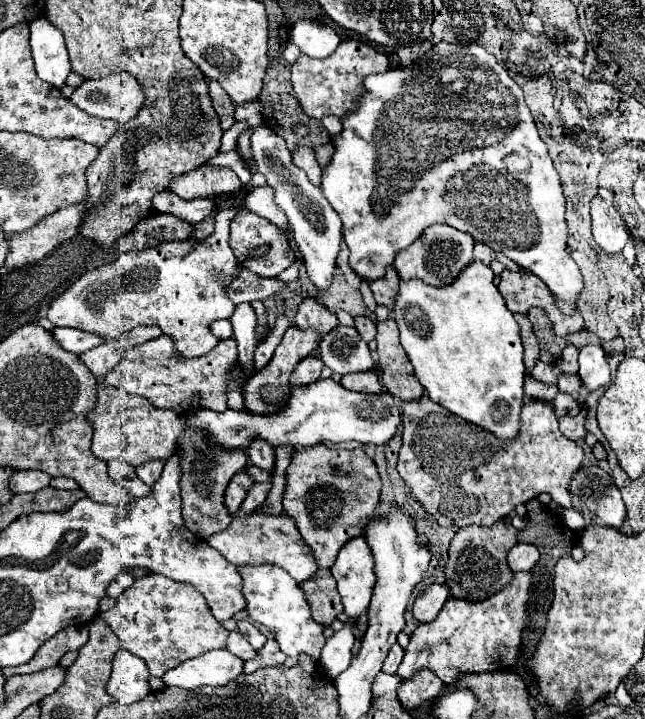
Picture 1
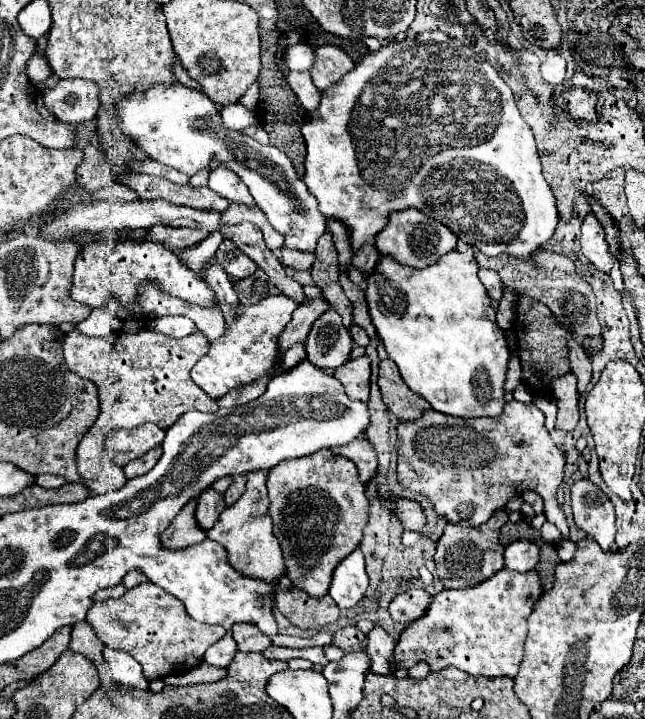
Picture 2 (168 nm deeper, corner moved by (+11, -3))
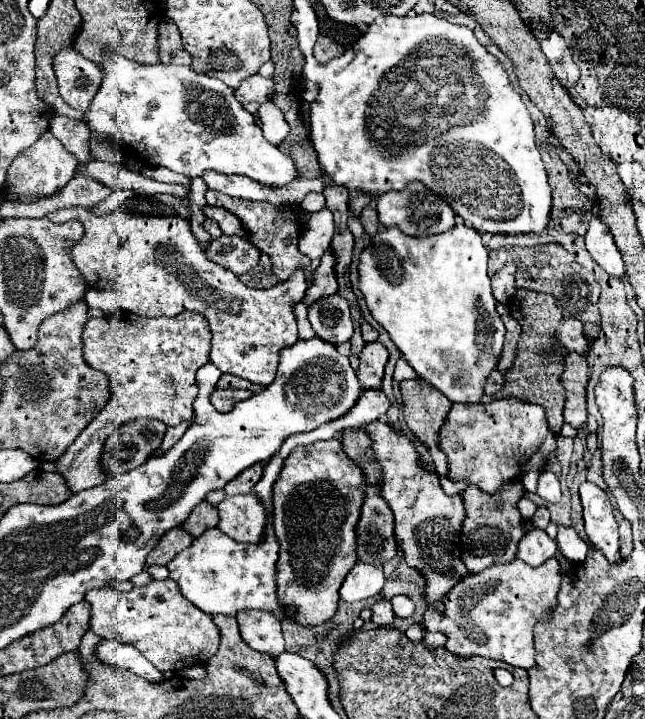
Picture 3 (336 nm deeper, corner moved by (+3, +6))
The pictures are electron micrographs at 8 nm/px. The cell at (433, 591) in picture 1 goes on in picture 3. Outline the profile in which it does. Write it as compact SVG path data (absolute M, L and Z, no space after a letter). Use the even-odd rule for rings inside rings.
M394 596L390 602L392 602L394 614L396 614L398 618L408 618L408 616L412 616L412 612L414 612L414 602L412 602L408 596Z

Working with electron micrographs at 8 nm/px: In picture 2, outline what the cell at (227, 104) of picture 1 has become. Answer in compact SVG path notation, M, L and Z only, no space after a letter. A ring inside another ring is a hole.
M174 61L172 71L174 71L176 79L178 79L182 85L188 85L190 89L196 89L196 91L204 91L204 89L200 89L200 85L196 85L196 81L192 81L192 79L188 77L188 71L186 71L186 69L180 65L180 61Z

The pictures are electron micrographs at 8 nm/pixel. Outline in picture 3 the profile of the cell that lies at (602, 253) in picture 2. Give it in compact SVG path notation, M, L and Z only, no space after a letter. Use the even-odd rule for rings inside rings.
M592 218L588 224L586 250L590 252L594 262L598 262L600 268L606 270L610 276L618 276L618 278L624 276L622 256L612 240L608 228L604 226L604 222L600 218Z

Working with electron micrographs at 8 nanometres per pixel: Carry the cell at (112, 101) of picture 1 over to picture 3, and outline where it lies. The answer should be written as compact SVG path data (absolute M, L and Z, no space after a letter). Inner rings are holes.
M74 46L60 48L52 62L62 100L74 110L88 110L102 84L102 70L74 50Z

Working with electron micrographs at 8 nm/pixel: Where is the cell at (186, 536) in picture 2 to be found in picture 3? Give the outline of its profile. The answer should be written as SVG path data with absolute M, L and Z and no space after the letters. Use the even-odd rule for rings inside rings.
M174 528L172 532L166 532L160 542L154 546L154 550L148 554L146 566L154 566L154 564L162 564L166 566L178 552L182 552L184 548L188 548L192 544L192 536L188 536L188 532L184 532L182 528Z

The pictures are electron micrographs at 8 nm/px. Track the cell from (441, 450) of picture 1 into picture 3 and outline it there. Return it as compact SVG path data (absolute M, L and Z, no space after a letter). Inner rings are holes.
M516 398L492 400L490 404L452 404L452 410L440 430L440 448L448 456L450 476L452 480L470 480L472 484L480 486L480 490L492 494L504 482L516 480L520 474L530 470L542 470L548 456L556 454L556 438L548 430L544 408L536 404L524 404Z

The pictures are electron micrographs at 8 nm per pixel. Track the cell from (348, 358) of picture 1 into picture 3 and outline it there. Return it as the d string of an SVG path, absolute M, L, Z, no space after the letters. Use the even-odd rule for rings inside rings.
M322 296L316 300L316 304L308 306L308 320L322 340L328 340L332 344L340 344L352 338L352 320L348 302L338 296Z

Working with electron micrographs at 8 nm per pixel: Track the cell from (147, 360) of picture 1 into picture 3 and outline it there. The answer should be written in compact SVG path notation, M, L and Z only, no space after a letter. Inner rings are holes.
M120 310L112 316L88 320L82 334L84 360L110 378L112 396L102 412L56 460L56 472L64 476L68 490L76 494L100 486L110 478L104 476L100 454L104 440L124 422L144 416L162 420L166 426L176 426L192 418L192 402L198 396L196 370L210 362L210 340L208 322L196 312L182 312L176 318L142 318Z

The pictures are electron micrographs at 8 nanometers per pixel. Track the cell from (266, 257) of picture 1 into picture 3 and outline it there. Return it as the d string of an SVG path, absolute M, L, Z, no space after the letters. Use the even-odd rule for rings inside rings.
M220 236L218 240L212 240L206 248L208 260L228 268L236 276L250 272L260 258L260 250L246 242L242 236Z

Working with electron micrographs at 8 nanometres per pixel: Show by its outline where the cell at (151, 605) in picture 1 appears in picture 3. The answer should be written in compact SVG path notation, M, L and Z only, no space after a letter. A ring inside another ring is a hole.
M172 578L152 580L148 586L130 592L96 588L86 594L86 600L92 604L90 628L96 636L132 644L160 672L204 666L218 652L220 632L212 616L190 604Z

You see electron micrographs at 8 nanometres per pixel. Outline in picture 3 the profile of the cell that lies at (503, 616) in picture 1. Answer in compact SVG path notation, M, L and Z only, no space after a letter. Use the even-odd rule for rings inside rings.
M516 558L508 564L496 564L484 572L466 576L444 596L446 612L426 610L422 622L428 632L444 632L448 636L446 648L458 656L476 654L528 670L534 666L534 626L556 608L560 582L562 574L556 558L538 568Z

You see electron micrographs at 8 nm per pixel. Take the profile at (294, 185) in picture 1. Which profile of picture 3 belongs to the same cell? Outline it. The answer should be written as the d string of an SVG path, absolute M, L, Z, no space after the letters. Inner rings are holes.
M112 50L104 52L102 70L104 80L88 108L88 126L113 139L118 150L130 146L137 159L188 178L214 170L242 174L268 186L296 180L292 158L262 136L254 116L244 110L234 98L234 90L224 82L198 74L192 66L140 64Z

